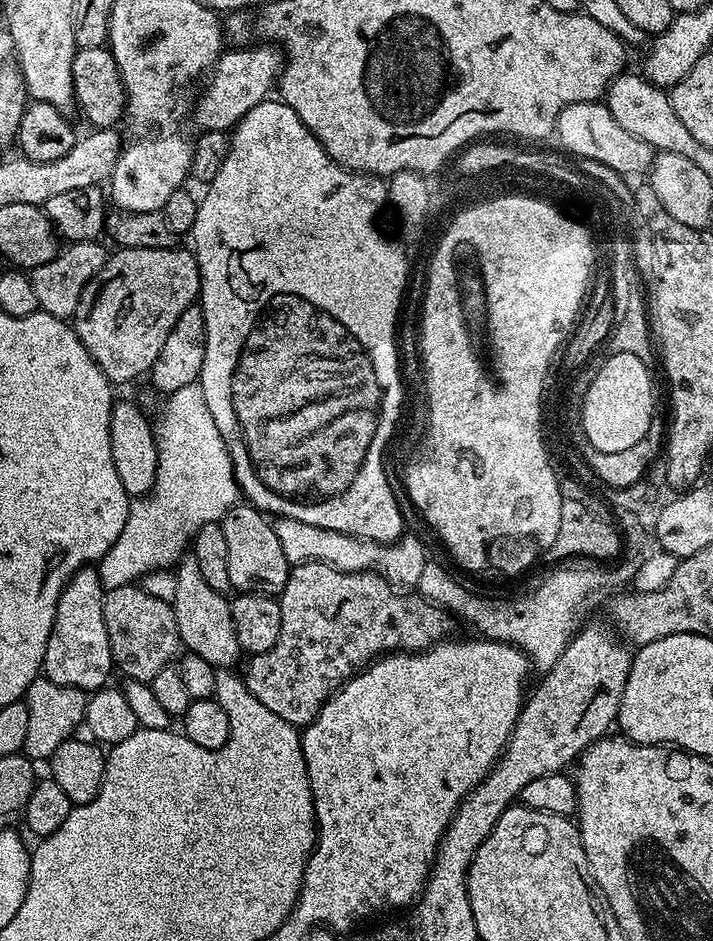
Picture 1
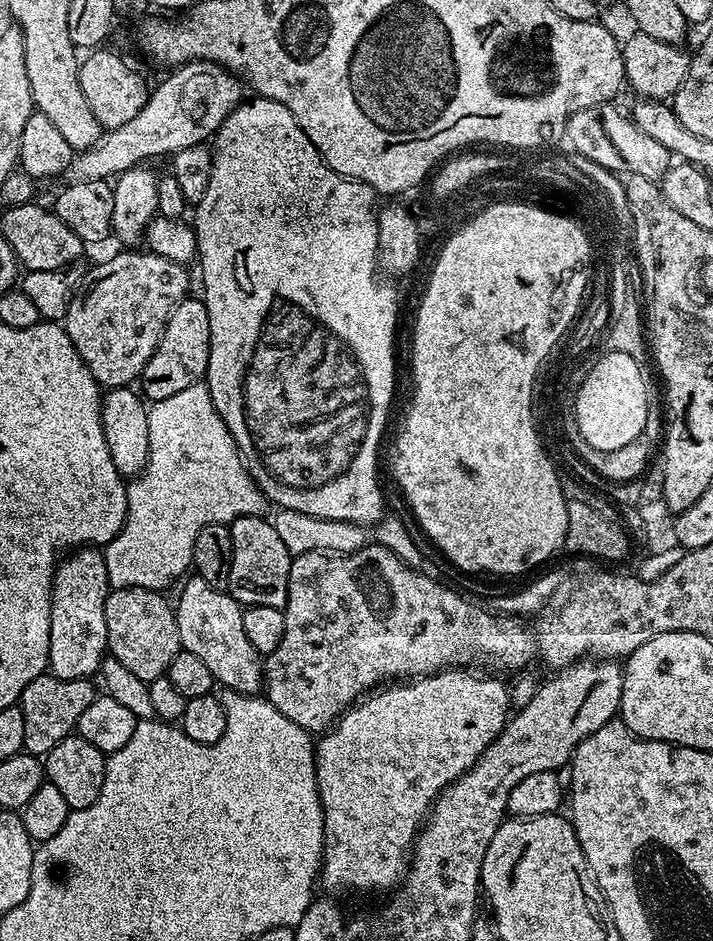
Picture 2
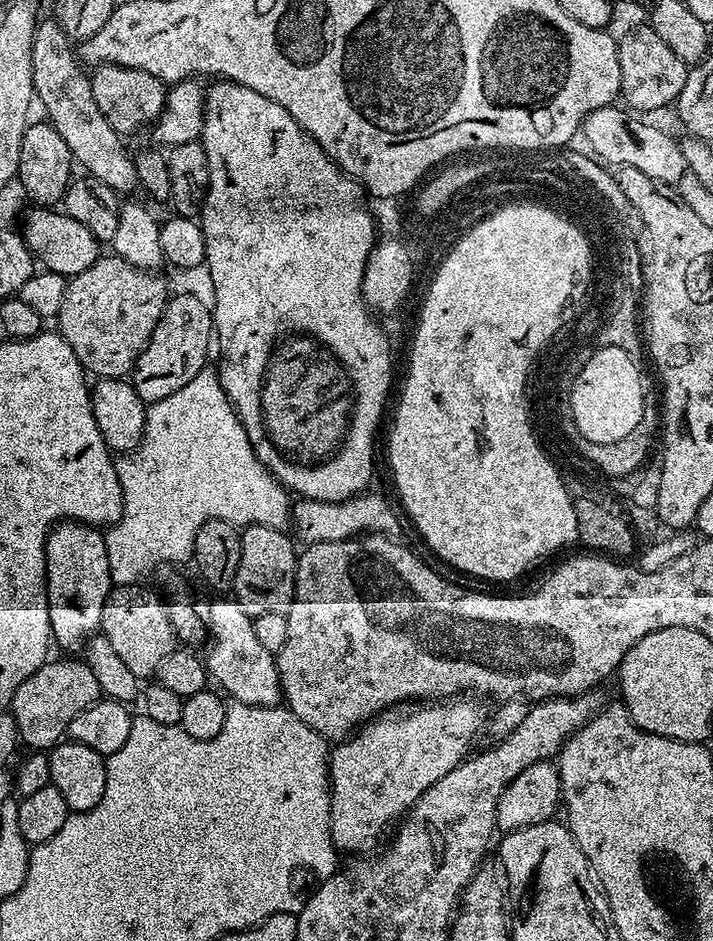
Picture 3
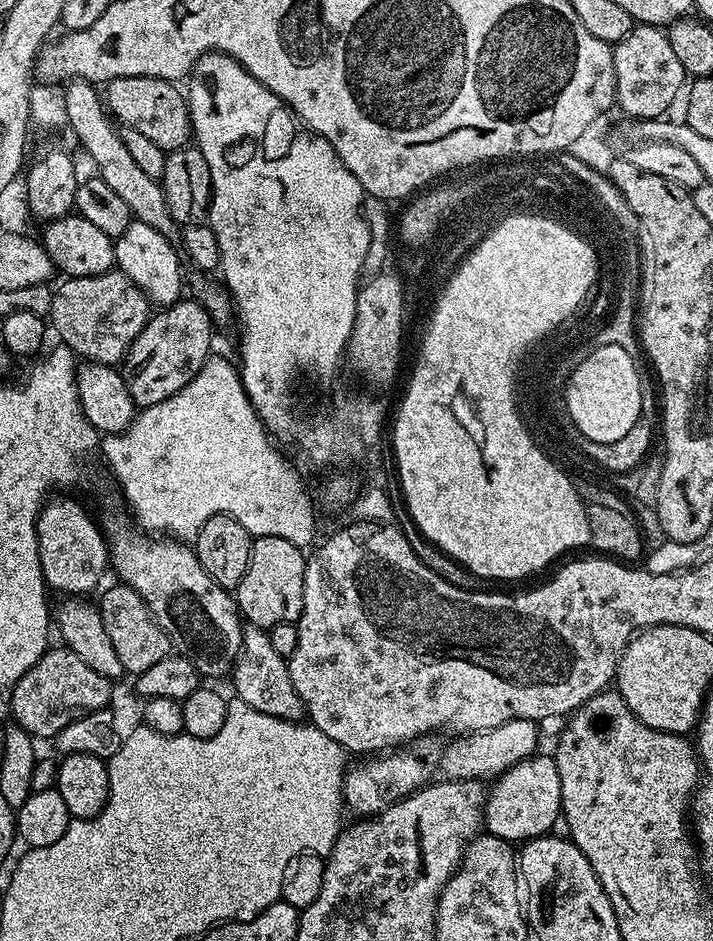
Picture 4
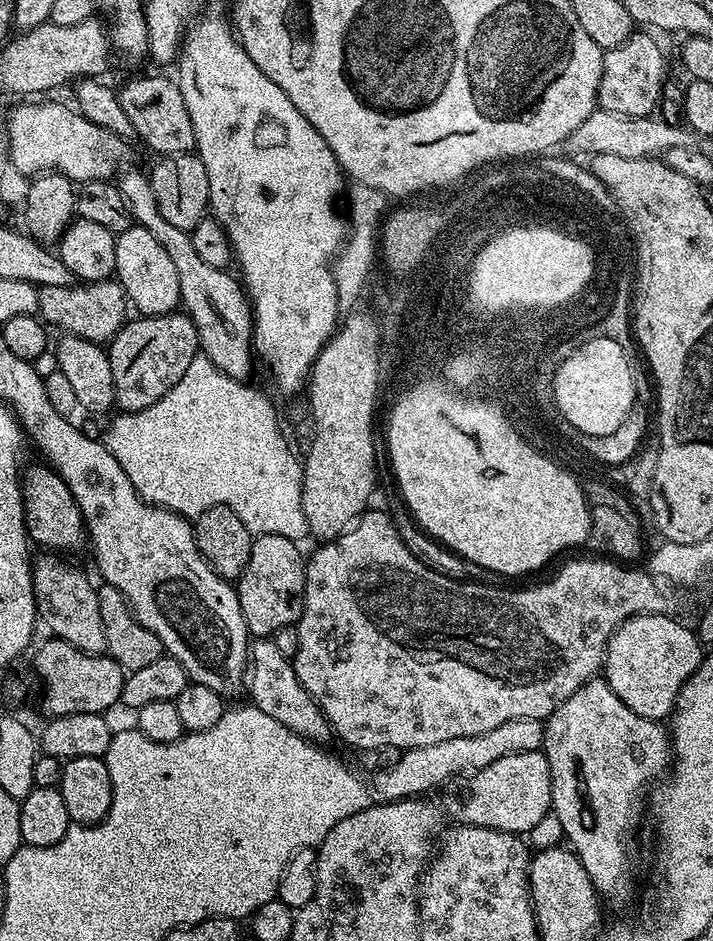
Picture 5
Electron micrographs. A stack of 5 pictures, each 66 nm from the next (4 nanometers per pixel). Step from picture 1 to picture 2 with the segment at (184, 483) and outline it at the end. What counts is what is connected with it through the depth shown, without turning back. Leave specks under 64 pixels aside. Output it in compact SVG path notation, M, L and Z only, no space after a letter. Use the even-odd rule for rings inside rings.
M207 383L191 384L186 386L186 390L178 390L178 394L170 394L170 398L155 401L148 408L148 425L148 461L139 476L127 481L128 513L122 530L102 548L109 589L168 590L164 588L170 587L176 579L179 581L192 568L194 538L198 538L198 530L202 530L202 526L229 525L240 516L259 516L266 507L264 496L252 481L226 422L222 422L210 398Z

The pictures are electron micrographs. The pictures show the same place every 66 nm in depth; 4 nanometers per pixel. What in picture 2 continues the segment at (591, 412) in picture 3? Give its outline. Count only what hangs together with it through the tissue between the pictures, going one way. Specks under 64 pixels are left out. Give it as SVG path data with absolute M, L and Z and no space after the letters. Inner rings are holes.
M609 353L608 360L588 376L584 392L580 392L580 428L592 440L594 450L618 450L642 434L650 408L648 384L640 367L641 361L630 358L629 354Z

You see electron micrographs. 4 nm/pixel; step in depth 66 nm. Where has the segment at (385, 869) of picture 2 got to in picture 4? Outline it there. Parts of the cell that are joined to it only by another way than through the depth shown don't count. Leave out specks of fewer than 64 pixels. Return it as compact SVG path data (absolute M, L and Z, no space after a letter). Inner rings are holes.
M429 734L421 736L409 743L407 746L397 747L395 750L385 751L383 754L377 755L375 758L368 758L365 764L360 764L357 768L349 767L344 774L344 803L350 809L356 808L356 816L367 818L384 808L402 796L408 795L409 792L416 791L429 779L428 771L437 767L440 754L442 751L441 741L436 741L435 735Z

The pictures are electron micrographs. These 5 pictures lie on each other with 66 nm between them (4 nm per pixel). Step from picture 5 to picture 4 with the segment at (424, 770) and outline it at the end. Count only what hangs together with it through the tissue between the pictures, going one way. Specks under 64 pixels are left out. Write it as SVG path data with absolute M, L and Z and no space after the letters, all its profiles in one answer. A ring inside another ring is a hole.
M511 720L502 722L502 726L494 726L485 732L469 732L455 737L453 744L443 745L438 768L449 780L473 780L493 777L529 756L537 755L536 743L540 740L540 732L535 720Z

